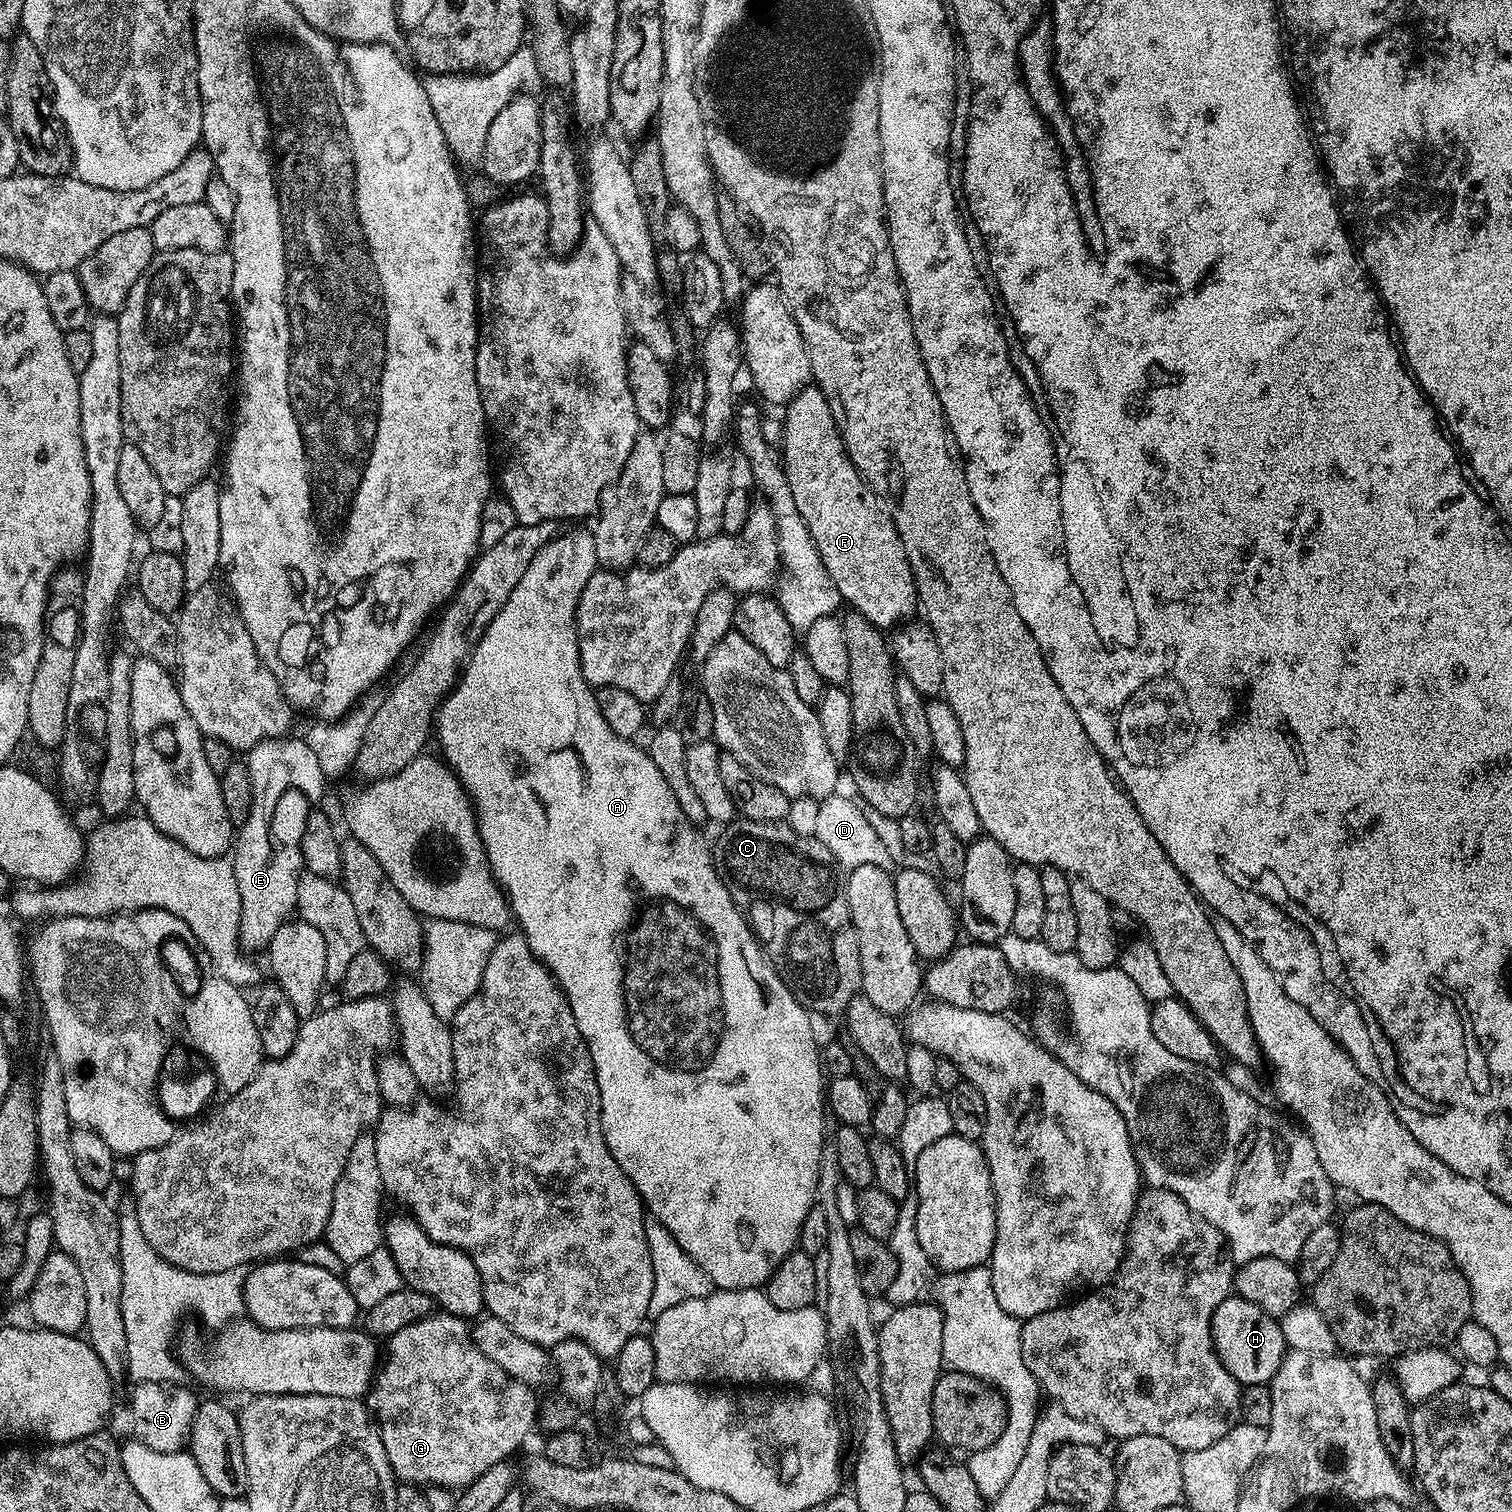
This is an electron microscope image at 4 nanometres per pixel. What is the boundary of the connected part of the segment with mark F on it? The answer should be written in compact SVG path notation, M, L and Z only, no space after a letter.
M801 388L800 393L788 401L783 412L782 463L785 476L793 495L794 506L804 519L806 530L813 539L818 554L821 555L827 573L834 578L834 584L838 586L843 603L851 611L861 612L875 628L895 629L911 617L908 615L912 611L917 611L918 597L912 567L892 521L891 511L882 503L881 497L872 491L868 481L861 476L854 462L848 457L848 451L844 449L844 440L840 437L840 431L834 422L834 414L820 388Z

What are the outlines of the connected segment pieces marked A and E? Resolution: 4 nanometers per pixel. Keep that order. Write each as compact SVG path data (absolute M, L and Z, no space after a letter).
M591 531L564 532L561 536L554 537L549 544L543 545L541 543L537 547L536 554L533 556L528 569L522 574L518 586L505 598L504 605L500 607L498 614L486 625L480 639L475 641L455 687L444 697L434 717L434 736L435 739L436 736L440 739L441 753L439 752L439 755L442 757L443 763L455 772L462 787L472 797L472 806L476 810L476 825L480 831L484 853L488 859L492 876L500 885L500 891L504 893L508 901L511 915L514 920L520 923L519 931L526 938L529 950L545 964L548 971L552 973L552 977L560 985L564 997L568 999L570 1010L574 1014L574 1022L578 1022L578 1030L590 1050L590 1058L596 1071L596 1081L600 1091L602 1134L614 1162L618 1162L618 1166L628 1175L630 1182L638 1190L640 1199L644 1201L645 1209L651 1216L658 1218L658 1222L662 1222L662 1226L666 1226L666 1230L670 1230L670 1234L674 1234L678 1246L682 1246L682 1250L686 1254L690 1254L692 1261L712 1279L712 1283L717 1289L760 1288L767 1284L778 1265L789 1254L797 1251L799 1230L802 1228L803 1219L806 1218L807 1212L816 1203L818 1162L822 1158L822 1146L826 1139L826 1132L824 1133L826 1080L822 1075L822 1056L818 1051L818 1044L816 1048L816 1036L812 1033L813 1017L808 1009L800 1005L791 990L782 982L782 978L776 973L776 967L765 956L764 949L760 941L756 939L756 934L752 931L743 911L732 903L732 896L726 890L725 884L720 881L720 875L716 872L716 865L712 863L709 841L707 844L700 837L701 829L692 824L690 818L686 818L686 814L682 814L682 806L678 806L678 798L674 798L674 790L670 790L670 786L666 786L666 778L662 778L662 773L659 772L658 766L654 766L654 762L648 757L647 751L641 745L639 748L635 739L627 740L614 734L614 730L610 730L610 726L606 726L606 718L602 718L602 710L596 701L593 685L586 682L580 669L580 651L576 641L576 607L586 582L592 577L592 573L597 571L597 568L596 538Z
M291 735L275 736L258 742L247 749L246 763L252 787L252 801L244 824L239 825L236 849L231 849L230 859L234 866L234 878L238 882L238 898L242 902L240 915L241 949L267 949L278 926L293 915L296 907L298 879L298 846L273 840L270 828L271 811L280 796L295 790L311 802L324 796L324 771L314 758L307 739L291 740Z

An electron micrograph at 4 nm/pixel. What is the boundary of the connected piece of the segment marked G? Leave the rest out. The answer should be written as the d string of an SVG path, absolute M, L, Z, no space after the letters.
M430 1315L424 1320L419 1320L398 1330L393 1336L387 1337L388 1353L385 1356L383 1353L382 1363L373 1379L372 1387L366 1393L366 1407L371 1412L376 1427L380 1430L382 1446L386 1450L386 1458L392 1467L392 1475L396 1477L397 1481L417 1486L463 1490L496 1463L502 1463L514 1457L512 1455L523 1446L524 1439L532 1432L532 1427L538 1424L538 1416L536 1420L537 1393L533 1389L527 1388L522 1382L515 1380L510 1374L506 1374L506 1370L502 1370L502 1366L498 1366L498 1362L494 1362L490 1358L486 1358L486 1354L482 1354L482 1350L478 1350L469 1339L470 1328L469 1325L464 1325L467 1323L463 1319L445 1319L443 1315L440 1315L441 1317L439 1315Z

